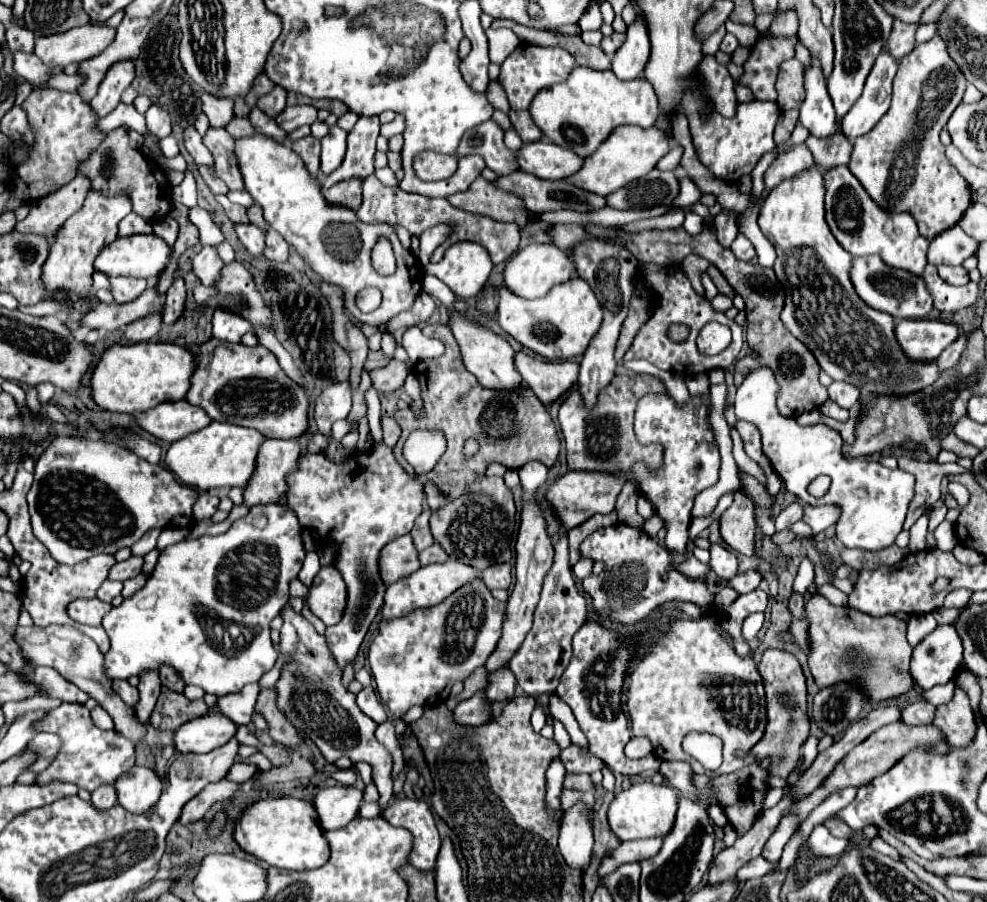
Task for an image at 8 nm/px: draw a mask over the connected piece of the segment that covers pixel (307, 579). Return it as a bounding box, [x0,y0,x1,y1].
[298,553,320,587]

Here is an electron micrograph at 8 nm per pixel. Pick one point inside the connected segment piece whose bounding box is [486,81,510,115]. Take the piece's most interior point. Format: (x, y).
(497, 97)

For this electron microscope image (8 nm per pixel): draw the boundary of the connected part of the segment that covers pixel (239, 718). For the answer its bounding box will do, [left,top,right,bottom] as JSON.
[218,683,259,725]

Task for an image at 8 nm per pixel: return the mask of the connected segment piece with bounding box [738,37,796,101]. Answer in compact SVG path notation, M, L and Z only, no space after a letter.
M760 37L750 59L744 65L744 75L738 83L746 85L756 99L776 101L774 83L778 65L794 57L794 45L796 37Z

